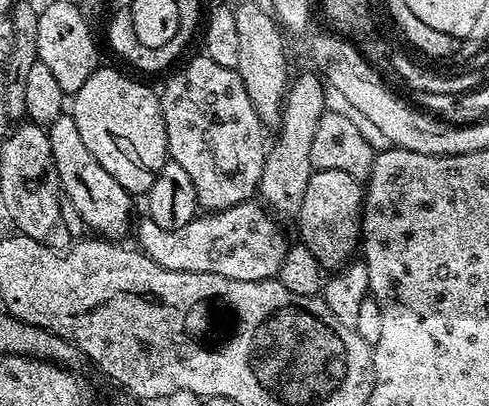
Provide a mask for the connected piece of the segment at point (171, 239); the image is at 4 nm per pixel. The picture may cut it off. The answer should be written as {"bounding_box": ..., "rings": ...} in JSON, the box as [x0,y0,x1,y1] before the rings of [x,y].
{"bounding_box":[134,200,289,281],"rings":[[[259,200],[239,201],[229,209],[217,209],[197,215],[193,221],[186,223],[186,227],[167,229],[158,227],[154,219],[145,216],[137,220],[134,225],[135,244],[140,252],[145,253],[154,263],[166,267],[170,271],[182,271],[183,273],[217,273],[226,279],[242,279],[243,281],[271,281],[279,274],[282,267],[282,259],[286,259],[289,238],[284,238],[280,230],[281,222]]]}

